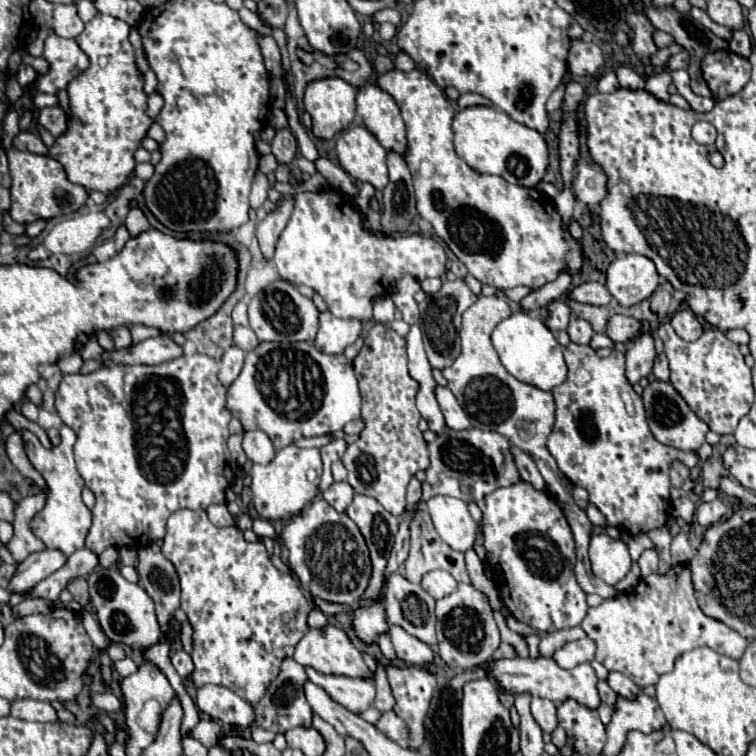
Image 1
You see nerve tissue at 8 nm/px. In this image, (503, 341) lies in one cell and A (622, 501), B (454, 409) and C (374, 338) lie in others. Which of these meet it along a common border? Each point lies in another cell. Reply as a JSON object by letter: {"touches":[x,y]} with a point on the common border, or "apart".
{"A":{"touches":[566,370]},"B":"apart","C":"apart"}

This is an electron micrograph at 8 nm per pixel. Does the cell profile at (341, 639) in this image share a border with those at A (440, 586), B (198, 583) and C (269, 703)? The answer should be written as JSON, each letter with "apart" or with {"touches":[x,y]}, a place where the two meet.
{"A":"apart","B":{"touches":[298,642]},"C":{"touches":[299,662]}}

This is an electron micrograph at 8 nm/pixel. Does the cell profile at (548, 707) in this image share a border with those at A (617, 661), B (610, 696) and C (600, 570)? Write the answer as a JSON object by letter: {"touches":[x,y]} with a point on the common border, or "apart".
{"A":"apart","B":"apart","C":"apart"}

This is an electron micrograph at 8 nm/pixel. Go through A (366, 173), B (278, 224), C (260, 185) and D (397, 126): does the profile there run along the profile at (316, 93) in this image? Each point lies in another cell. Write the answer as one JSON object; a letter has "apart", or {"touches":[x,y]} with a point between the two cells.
{"A":{"touches":[343,130]},"B":"apart","C":"apart","D":{"touches":[355,103]}}

